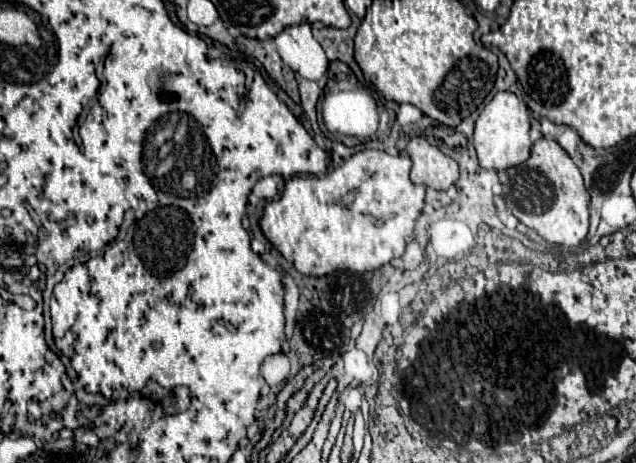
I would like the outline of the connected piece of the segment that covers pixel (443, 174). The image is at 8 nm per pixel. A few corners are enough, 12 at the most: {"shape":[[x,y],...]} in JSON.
{"shape":[[416,136],[406,152],[410,180],[448,190],[458,180],[458,164],[426,138]]}

